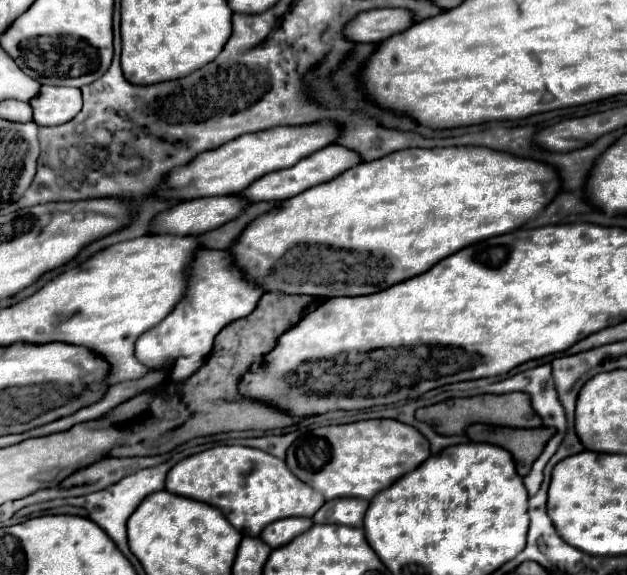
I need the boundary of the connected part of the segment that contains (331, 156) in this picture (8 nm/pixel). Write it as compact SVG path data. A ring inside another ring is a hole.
M329 145L325 149L319 149L317 153L301 159L297 165L293 165L289 169L269 173L269 175L253 181L253 185L249 185L249 189L245 191L245 197L249 197L249 201L253 201L253 203L265 201L265 199L289 199L289 197L295 197L297 193L301 193L301 191L305 191L313 185L331 181L333 177L341 175L343 171L347 171L353 165L359 165L359 163L363 163L363 159L357 151L353 151L349 147L343 147L343 145Z

